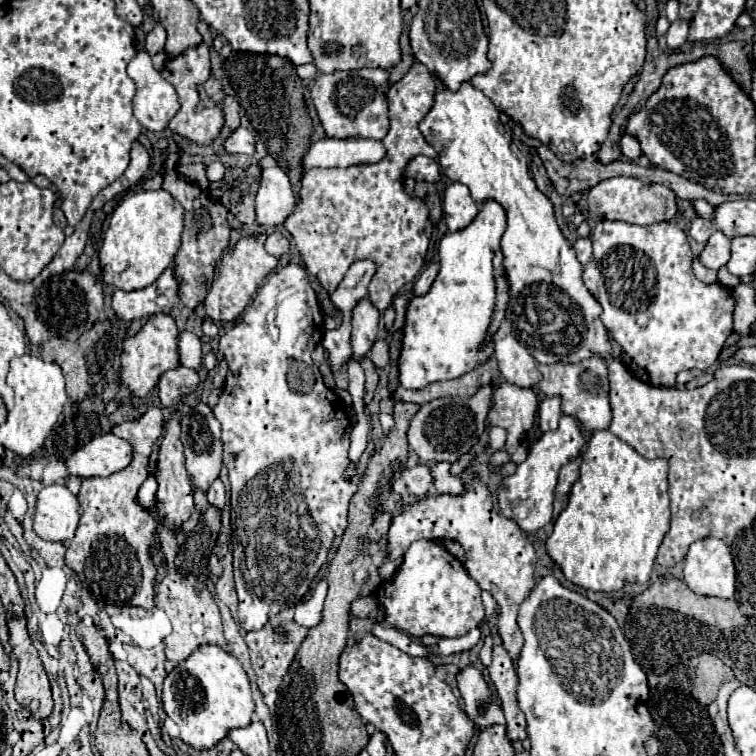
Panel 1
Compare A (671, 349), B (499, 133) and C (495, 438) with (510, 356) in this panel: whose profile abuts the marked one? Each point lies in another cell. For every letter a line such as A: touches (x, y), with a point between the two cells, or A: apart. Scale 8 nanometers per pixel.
A: apart
B: touches (523, 346)
C: apart

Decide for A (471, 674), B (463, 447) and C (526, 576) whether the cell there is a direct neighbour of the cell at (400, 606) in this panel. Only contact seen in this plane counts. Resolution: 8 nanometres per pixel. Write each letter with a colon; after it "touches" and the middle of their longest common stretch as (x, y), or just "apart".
A: apart
B: apart
C: touches (416, 540)

